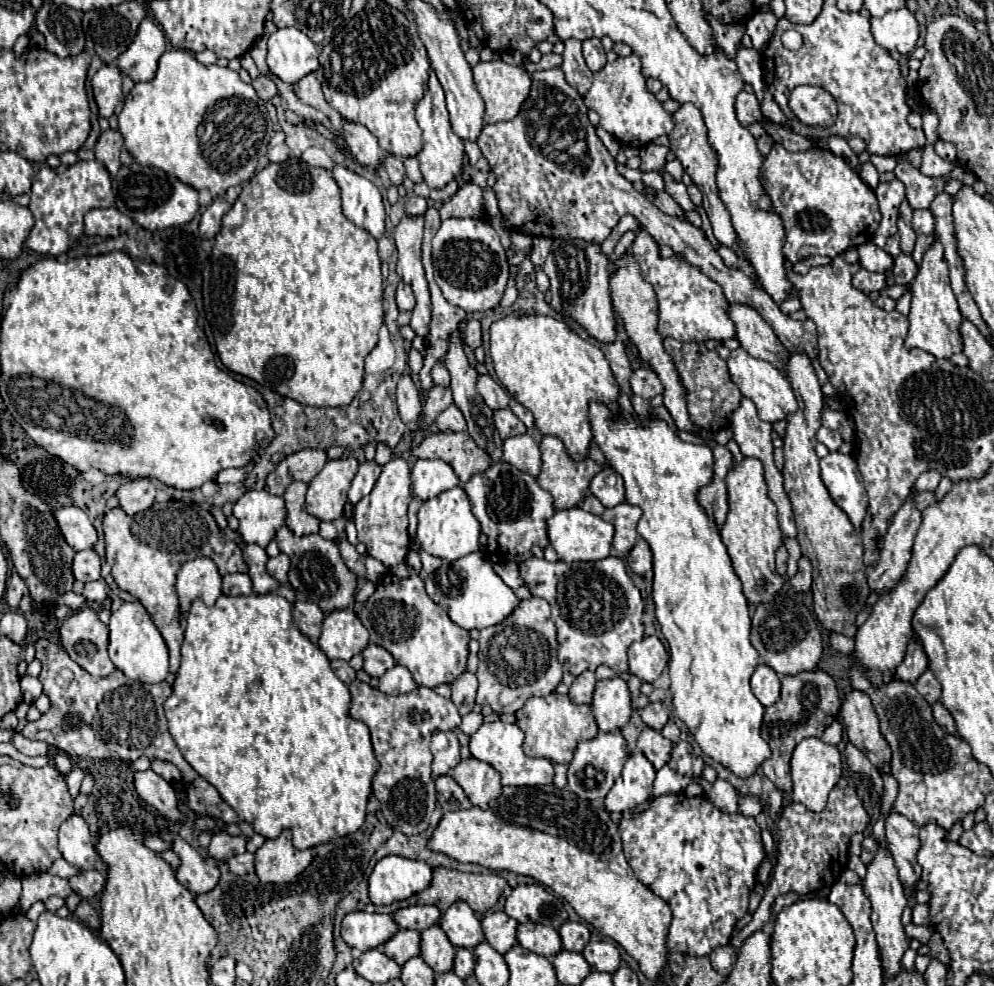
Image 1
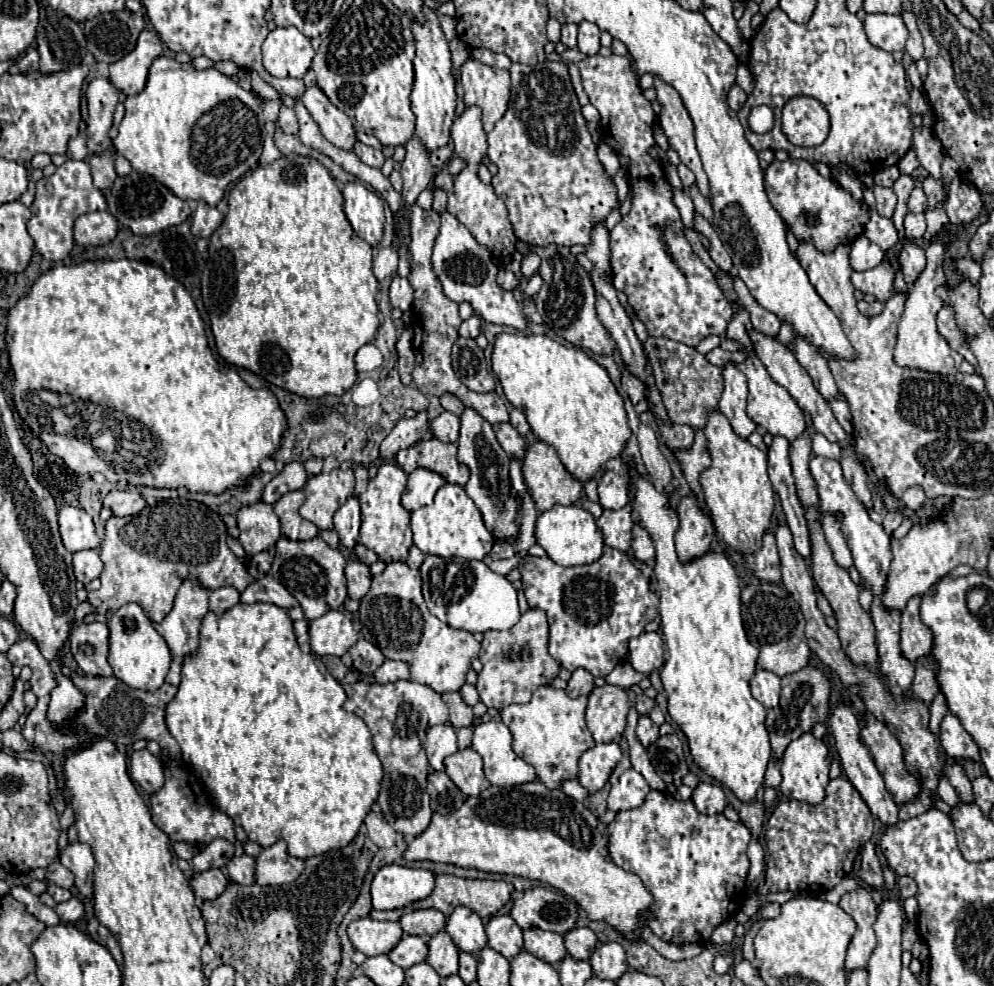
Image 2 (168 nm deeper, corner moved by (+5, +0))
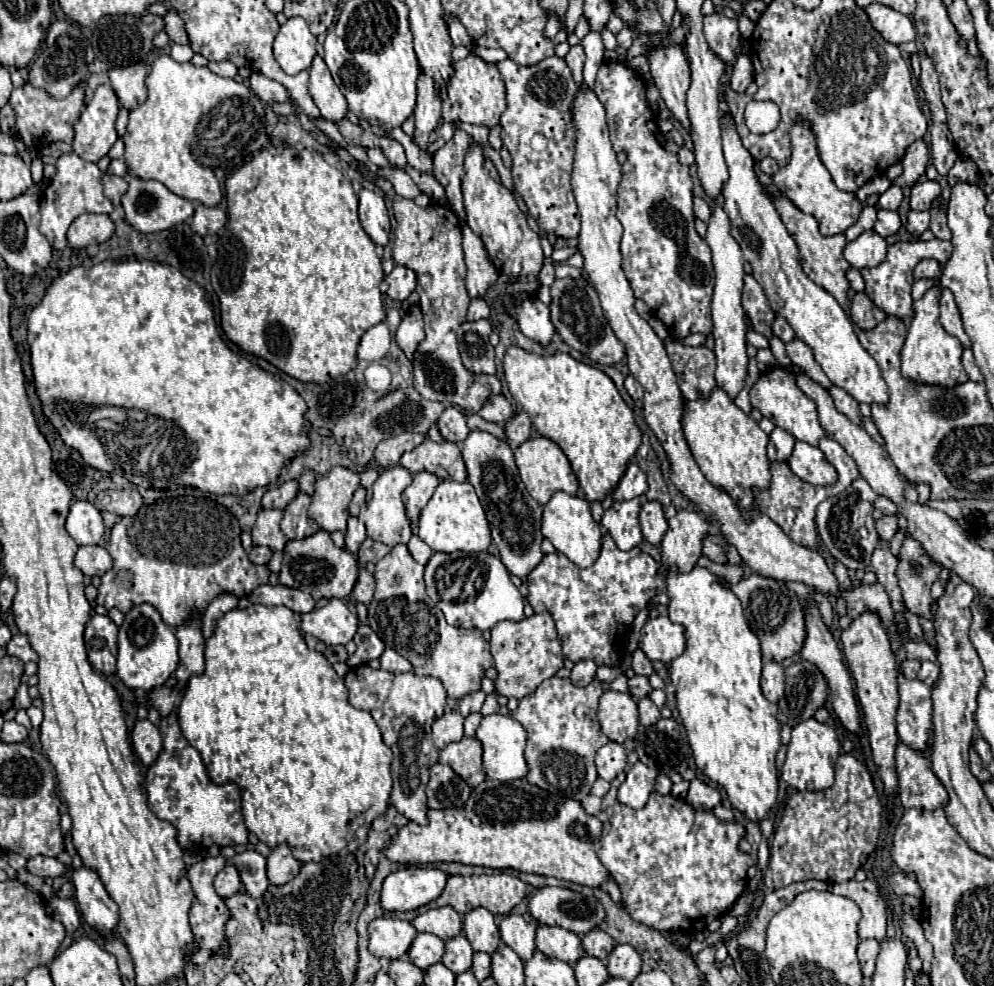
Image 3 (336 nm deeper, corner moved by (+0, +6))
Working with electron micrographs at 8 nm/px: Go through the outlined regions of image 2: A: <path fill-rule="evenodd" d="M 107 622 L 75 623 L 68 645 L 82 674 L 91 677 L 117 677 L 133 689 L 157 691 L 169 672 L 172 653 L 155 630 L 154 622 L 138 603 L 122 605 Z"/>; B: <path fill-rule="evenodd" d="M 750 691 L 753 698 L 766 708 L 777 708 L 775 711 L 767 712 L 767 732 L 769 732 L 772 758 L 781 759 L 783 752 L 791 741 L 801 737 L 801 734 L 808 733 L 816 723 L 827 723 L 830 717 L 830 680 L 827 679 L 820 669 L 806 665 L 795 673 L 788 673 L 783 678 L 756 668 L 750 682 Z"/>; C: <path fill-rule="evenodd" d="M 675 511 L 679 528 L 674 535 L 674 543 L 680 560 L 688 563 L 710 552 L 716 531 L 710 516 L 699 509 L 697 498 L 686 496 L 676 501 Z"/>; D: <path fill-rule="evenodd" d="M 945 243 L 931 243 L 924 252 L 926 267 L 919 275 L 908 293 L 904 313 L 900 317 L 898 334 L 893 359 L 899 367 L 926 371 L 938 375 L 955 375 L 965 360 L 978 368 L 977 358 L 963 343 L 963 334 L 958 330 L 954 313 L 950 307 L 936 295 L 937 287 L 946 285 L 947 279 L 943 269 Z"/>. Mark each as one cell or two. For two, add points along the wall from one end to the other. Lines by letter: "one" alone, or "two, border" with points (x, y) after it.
A: two, border (107, 621), (109, 632), (107, 662), (112, 668), (114, 675)
B: two, border (781, 678), (780, 693), (777, 708)
C: one
D: two, border (944, 306), (936, 313), (936, 329), (948, 345), (964, 359)

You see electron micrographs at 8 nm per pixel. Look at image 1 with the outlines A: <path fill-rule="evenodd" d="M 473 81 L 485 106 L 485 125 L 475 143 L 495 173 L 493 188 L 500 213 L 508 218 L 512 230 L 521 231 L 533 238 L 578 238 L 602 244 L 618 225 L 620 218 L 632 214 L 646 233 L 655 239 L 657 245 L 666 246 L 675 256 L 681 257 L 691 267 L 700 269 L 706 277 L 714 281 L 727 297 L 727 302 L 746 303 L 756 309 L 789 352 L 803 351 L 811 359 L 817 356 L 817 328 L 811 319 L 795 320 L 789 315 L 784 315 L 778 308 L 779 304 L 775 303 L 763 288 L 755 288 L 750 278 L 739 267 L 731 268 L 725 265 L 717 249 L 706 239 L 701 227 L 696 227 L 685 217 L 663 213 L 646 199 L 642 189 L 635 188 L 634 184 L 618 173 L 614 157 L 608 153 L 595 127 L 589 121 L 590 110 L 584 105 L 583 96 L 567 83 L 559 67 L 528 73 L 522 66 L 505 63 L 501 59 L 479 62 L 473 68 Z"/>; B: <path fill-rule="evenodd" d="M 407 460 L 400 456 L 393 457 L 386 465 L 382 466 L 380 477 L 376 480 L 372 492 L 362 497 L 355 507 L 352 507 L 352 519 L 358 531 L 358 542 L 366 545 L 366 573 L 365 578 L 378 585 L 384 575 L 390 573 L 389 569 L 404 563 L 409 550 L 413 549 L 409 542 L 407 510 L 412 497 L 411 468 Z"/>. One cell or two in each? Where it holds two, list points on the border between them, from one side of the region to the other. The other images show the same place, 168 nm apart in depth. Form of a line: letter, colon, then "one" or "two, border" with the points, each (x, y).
A: two, border (531, 73), (532, 82), (529, 95), (523, 101), (519, 111), (509, 120), (485, 124)
B: two, border (366, 555), (373, 556), (388, 569)

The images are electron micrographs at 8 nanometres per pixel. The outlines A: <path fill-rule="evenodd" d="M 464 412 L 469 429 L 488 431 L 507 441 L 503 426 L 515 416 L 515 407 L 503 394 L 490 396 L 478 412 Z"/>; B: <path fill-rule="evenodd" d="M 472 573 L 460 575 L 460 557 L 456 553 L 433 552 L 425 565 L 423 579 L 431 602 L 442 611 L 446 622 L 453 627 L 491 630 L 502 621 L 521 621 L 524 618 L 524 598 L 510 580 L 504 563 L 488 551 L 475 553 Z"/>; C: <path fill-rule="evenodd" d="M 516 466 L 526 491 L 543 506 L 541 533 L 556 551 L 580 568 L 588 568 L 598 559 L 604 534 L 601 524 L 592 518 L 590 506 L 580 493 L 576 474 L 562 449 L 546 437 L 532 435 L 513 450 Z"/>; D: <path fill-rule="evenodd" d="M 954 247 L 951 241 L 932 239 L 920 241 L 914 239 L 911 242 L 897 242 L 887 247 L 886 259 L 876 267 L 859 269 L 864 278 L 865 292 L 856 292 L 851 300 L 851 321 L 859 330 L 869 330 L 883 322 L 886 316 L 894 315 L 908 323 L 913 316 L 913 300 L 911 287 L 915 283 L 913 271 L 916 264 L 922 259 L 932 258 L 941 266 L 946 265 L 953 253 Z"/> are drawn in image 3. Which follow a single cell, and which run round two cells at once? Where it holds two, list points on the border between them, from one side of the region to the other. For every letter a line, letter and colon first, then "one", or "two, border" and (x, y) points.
A: two, border (477, 414), (485, 420), (496, 422), (502, 426)
B: one
C: two, border (579, 493), (574, 495), (559, 490), (542, 505)
D: two, border (865, 291), (875, 303), (887, 315)

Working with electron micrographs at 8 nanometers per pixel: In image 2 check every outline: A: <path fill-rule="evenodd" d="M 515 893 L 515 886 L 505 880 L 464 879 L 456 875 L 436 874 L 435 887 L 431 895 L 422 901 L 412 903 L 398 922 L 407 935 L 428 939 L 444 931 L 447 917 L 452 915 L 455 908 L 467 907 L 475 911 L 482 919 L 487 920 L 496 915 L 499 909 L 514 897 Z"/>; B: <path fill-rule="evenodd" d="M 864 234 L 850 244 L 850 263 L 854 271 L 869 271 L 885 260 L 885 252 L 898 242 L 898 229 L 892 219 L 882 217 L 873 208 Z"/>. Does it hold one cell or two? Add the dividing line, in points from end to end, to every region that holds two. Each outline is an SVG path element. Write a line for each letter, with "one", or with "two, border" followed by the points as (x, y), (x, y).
A: two, border (408, 910), (436, 908), (447, 916)
B: two, border (864, 235), (874, 242), (884, 252)

